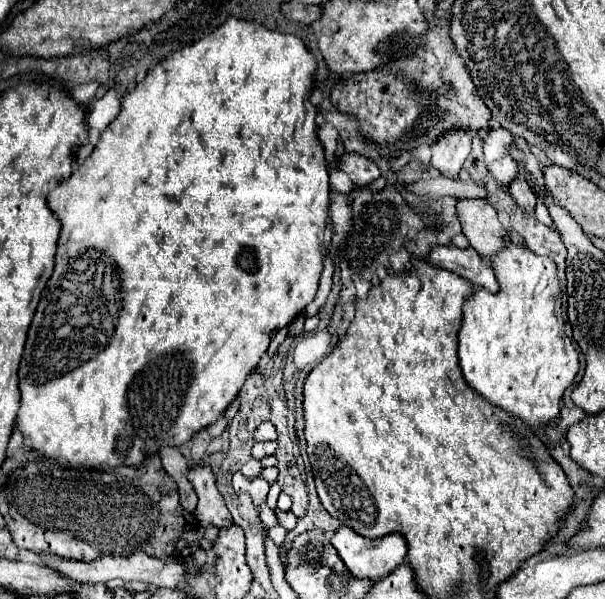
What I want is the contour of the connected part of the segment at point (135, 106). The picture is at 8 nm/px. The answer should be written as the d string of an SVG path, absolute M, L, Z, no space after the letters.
M229 18L225 20L215 32L203 36L201 40L197 40L191 46L185 46L181 50L175 50L173 54L169 54L167 58L163 58L147 76L143 82L139 82L129 94L125 94L123 104L121 104L121 112L117 114L117 118L107 126L107 130L101 134L99 144L95 146L95 150L91 152L91 156L79 166L75 168L75 172L61 182L55 190L49 192L49 206L51 210L59 216L63 228L59 234L59 242L57 242L57 256L55 256L55 272L49 278L41 302L37 306L37 312L33 316L31 328L29 328L29 336L27 336L27 344L25 344L25 352L23 352L23 360L19 366L19 388L21 388L21 408L19 408L19 416L17 416L17 428L21 430L21 434L25 438L31 440L31 448L39 450L41 454L45 454L47 458L57 458L59 462L69 462L71 468L95 468L99 464L109 464L109 466L139 466L145 456L149 452L159 452L159 448L163 446L179 446L185 444L187 440L191 440L199 430L207 428L209 424L213 424L223 412L225 408L233 402L233 398L237 396L237 392L241 390L243 382L247 380L247 376L255 370L255 366L259 364L261 356L265 354L271 336L289 326L291 320L295 316L299 316L303 312L303 308L315 298L317 292L317 284L319 284L319 276L323 270L323 232L325 232L325 224L329 218L329 172L327 172L327 160L325 160L325 150L323 144L317 138L317 108L311 104L311 90L313 90L313 76L317 72L317 60L313 56L313 52L303 44L303 40L295 34L281 34L277 30L269 30L257 22L249 22L249 20L239 20L239 18Z

